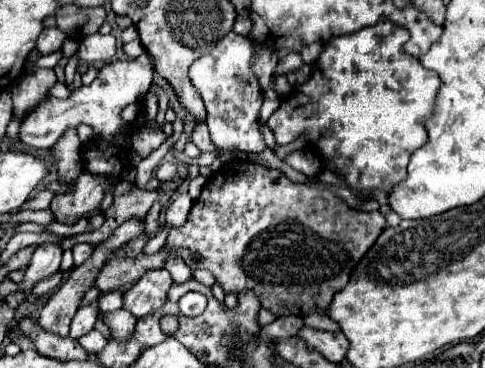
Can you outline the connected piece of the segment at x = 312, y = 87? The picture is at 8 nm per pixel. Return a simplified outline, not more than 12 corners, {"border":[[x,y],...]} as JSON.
{"border":[[386,16],[334,36],[268,126],[392,190],[440,78]]}

